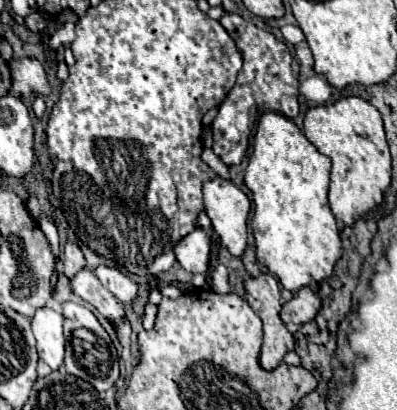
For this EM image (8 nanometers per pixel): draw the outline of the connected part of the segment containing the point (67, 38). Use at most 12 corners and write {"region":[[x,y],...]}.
{"region":[[64,24],[48,46],[57,50],[74,42],[74,24]]}

